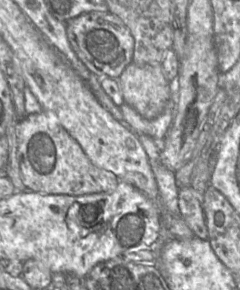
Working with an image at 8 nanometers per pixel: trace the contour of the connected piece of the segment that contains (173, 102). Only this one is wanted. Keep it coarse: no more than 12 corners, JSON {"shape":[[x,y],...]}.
{"shape":[[175,80],[164,111],[146,120],[127,104],[119,106],[123,122],[138,135],[163,141],[178,104]]}

